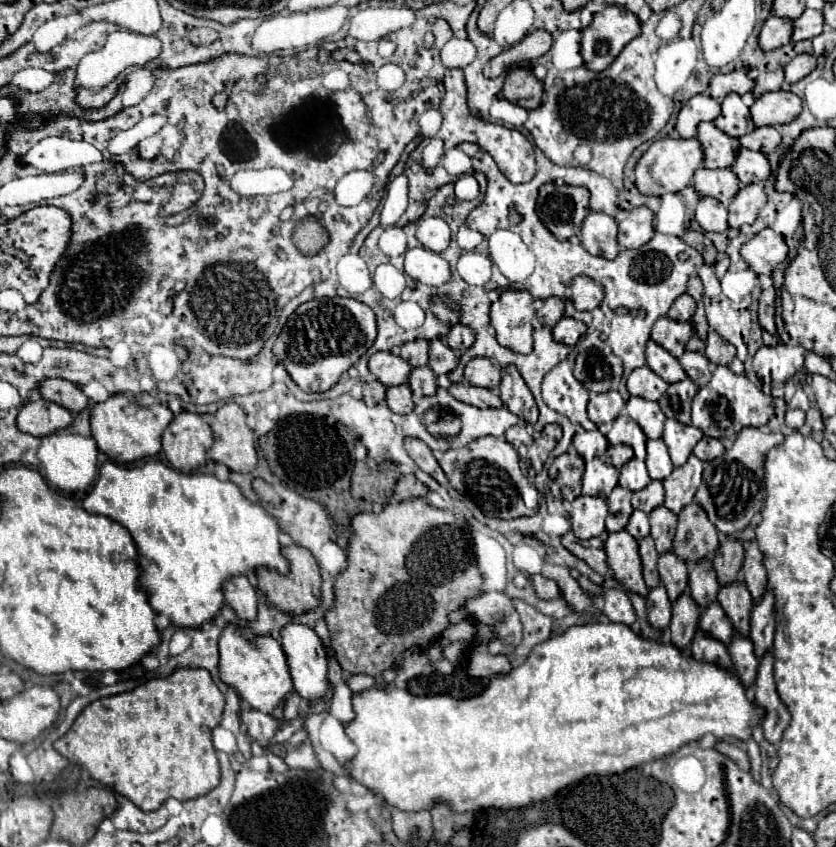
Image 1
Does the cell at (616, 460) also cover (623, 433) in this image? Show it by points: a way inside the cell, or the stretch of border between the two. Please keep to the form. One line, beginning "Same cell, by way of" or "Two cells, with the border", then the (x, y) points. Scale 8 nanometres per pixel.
Two cells, with the border (610, 445), (626, 444), (627, 446), (630, 446), (633, 449), (634, 457)

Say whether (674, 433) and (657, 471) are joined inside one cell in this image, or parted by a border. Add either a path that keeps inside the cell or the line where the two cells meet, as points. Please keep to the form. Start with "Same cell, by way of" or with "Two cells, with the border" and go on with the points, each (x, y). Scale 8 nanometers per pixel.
Two cells, with the border (662, 438), (663, 442), (665, 442), (665, 444), (667, 445), (671, 457), (671, 462), (673, 463), (674, 467)

